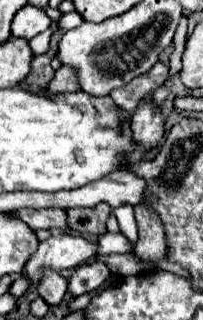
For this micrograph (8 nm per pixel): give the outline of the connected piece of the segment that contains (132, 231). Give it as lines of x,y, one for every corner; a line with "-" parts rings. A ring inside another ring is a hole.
122,205
122,207
116,207
114,213
116,213
116,217
118,217
120,231
122,231
132,243
136,243
136,241
138,241
138,225
136,225
132,207
130,207
130,205

